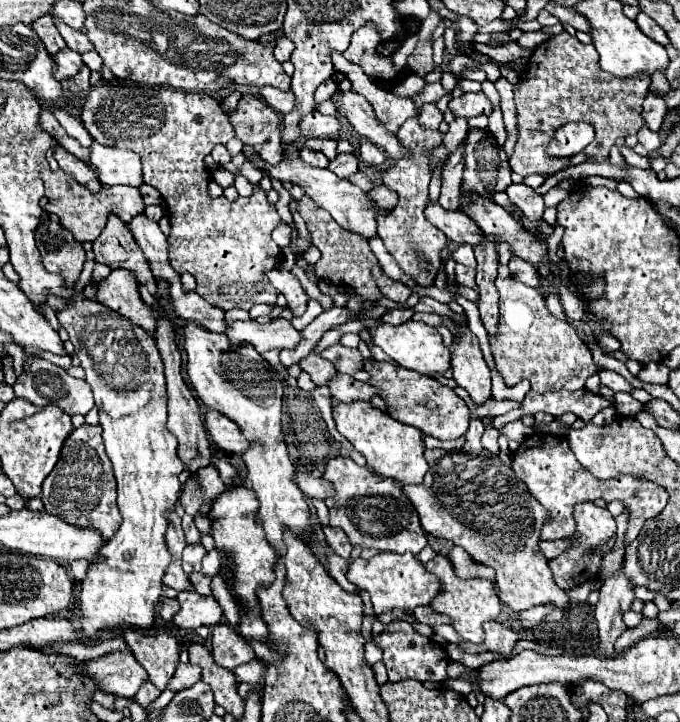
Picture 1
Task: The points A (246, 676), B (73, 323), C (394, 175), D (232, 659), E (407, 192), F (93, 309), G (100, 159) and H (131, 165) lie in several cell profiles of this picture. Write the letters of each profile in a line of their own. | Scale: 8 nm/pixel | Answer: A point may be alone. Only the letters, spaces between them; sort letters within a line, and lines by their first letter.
A
B F
C E
D
G H

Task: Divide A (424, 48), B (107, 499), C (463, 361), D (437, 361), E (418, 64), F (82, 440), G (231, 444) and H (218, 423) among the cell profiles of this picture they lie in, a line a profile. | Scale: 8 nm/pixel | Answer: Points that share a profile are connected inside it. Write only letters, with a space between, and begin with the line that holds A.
A E
B F
C
D
G H

